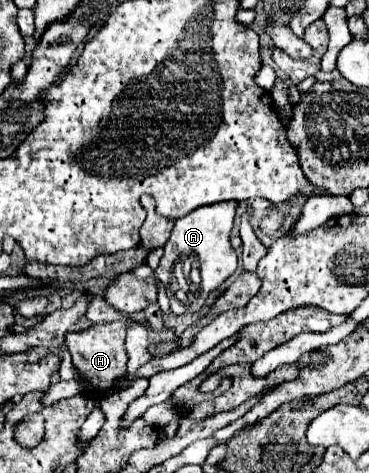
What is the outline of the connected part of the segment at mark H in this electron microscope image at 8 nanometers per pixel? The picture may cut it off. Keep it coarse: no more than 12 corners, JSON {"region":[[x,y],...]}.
{"region":[[125,324],[67,332],[83,394],[101,400],[127,376]]}

